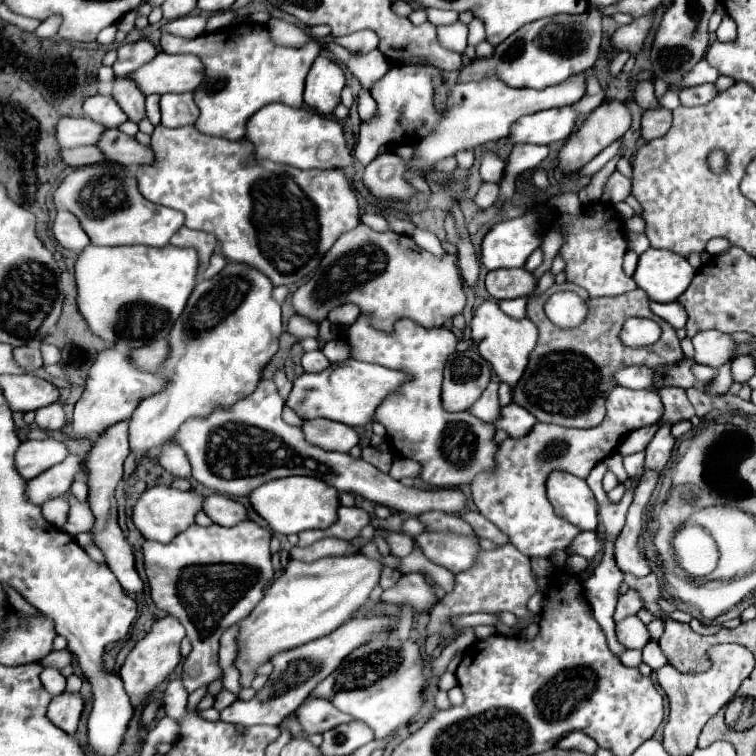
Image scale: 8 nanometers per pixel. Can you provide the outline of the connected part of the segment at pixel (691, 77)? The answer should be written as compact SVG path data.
M703 58L689 74L685 74L685 78L681 78L681 86L671 86L673 90L681 90L681 88L689 88L689 86L699 86L705 82L715 82L719 78L719 72L713 70L707 60Z

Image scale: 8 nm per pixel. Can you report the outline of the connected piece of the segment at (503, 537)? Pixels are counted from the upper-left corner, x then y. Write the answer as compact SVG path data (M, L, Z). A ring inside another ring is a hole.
M469 512L469 514L463 514L461 518L467 520L467 522L473 526L473 530L475 530L475 534L477 534L479 538L489 538L489 540L493 540L493 542L499 544L499 546L511 542L505 532L501 532L493 522L489 522L489 520L487 520L485 516L481 516L479 512Z

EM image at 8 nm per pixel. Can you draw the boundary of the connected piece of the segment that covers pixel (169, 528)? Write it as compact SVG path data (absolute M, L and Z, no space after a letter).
M155 486L141 494L139 502L133 508L133 522L139 528L139 532L147 540L157 542L169 542L183 530L187 530L191 524L195 524L197 512L203 510L203 496L195 490L177 490L171 486Z

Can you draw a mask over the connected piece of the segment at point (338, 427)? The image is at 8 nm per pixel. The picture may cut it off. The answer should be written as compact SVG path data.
M315 418L303 422L305 438L317 446L323 446L325 450L337 450L337 452L349 452L353 446L359 444L359 434L341 422Z

